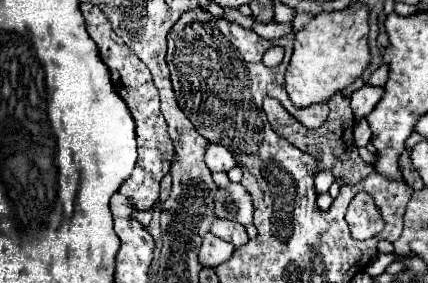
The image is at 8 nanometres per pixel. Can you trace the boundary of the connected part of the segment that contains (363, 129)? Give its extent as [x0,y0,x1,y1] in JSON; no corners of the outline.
[354,118,370,146]

